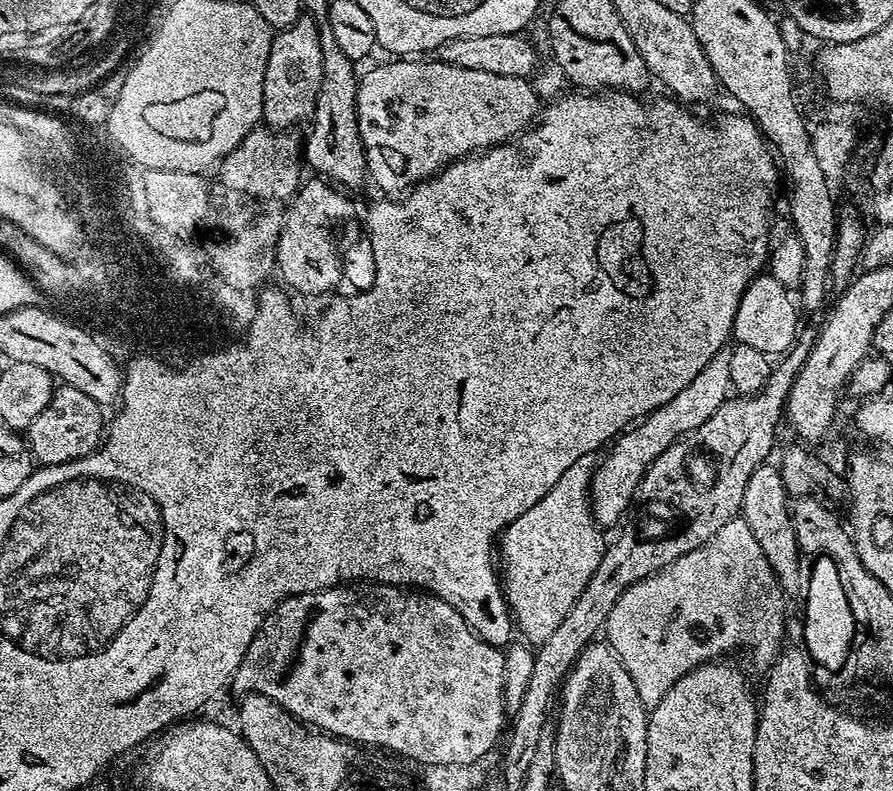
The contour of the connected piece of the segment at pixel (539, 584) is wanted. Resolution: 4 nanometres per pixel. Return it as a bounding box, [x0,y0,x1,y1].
[498,453,606,648]

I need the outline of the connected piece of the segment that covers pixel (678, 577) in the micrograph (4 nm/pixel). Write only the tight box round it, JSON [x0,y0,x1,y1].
[602,518,785,704]

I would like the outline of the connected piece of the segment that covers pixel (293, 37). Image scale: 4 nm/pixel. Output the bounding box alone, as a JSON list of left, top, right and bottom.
[262,14,322,130]

